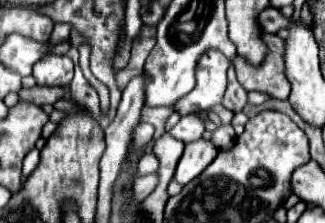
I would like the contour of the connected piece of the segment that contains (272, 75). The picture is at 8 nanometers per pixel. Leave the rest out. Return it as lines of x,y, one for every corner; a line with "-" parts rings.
263,34
261,38
267,46
267,54
261,64
253,66
245,56
235,54
235,58
231,60
231,66
237,72
239,84
247,92
255,90
255,92
269,94
271,98
277,98
277,100
287,100
291,86
289,86
289,80
285,78
285,66
281,58
283,38
277,34

